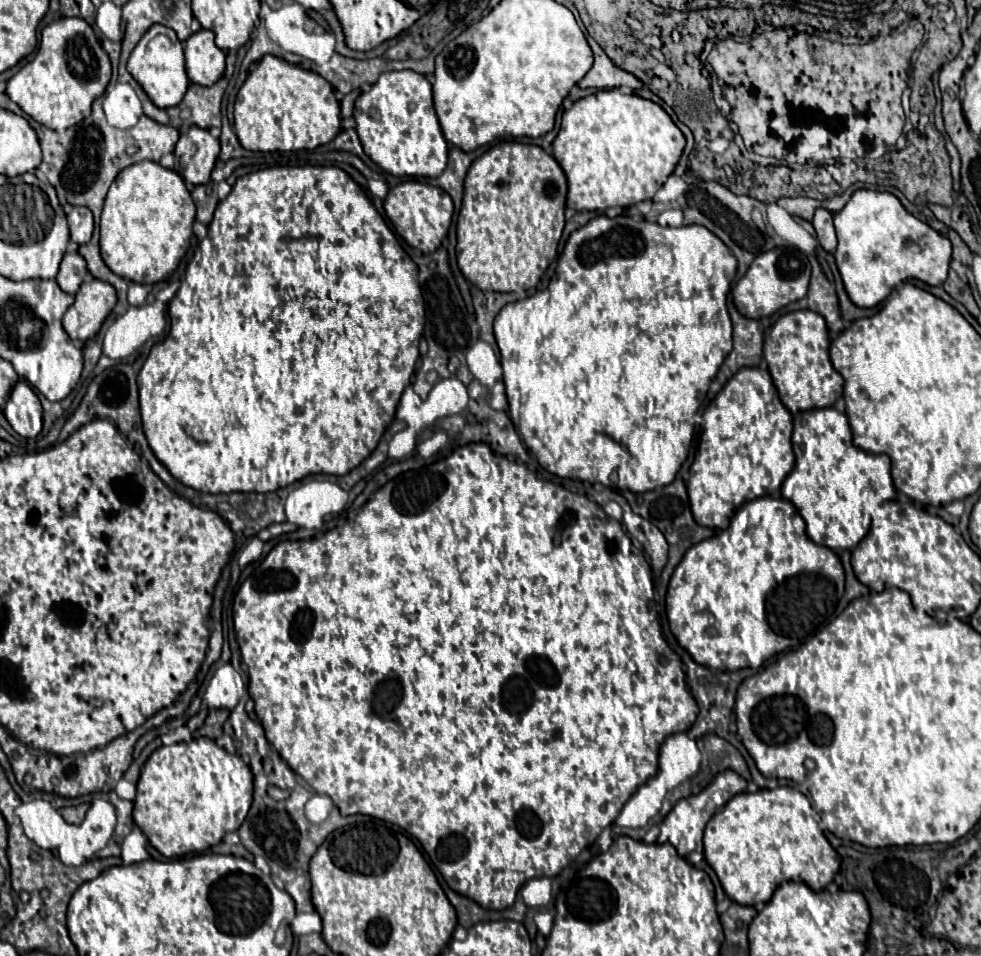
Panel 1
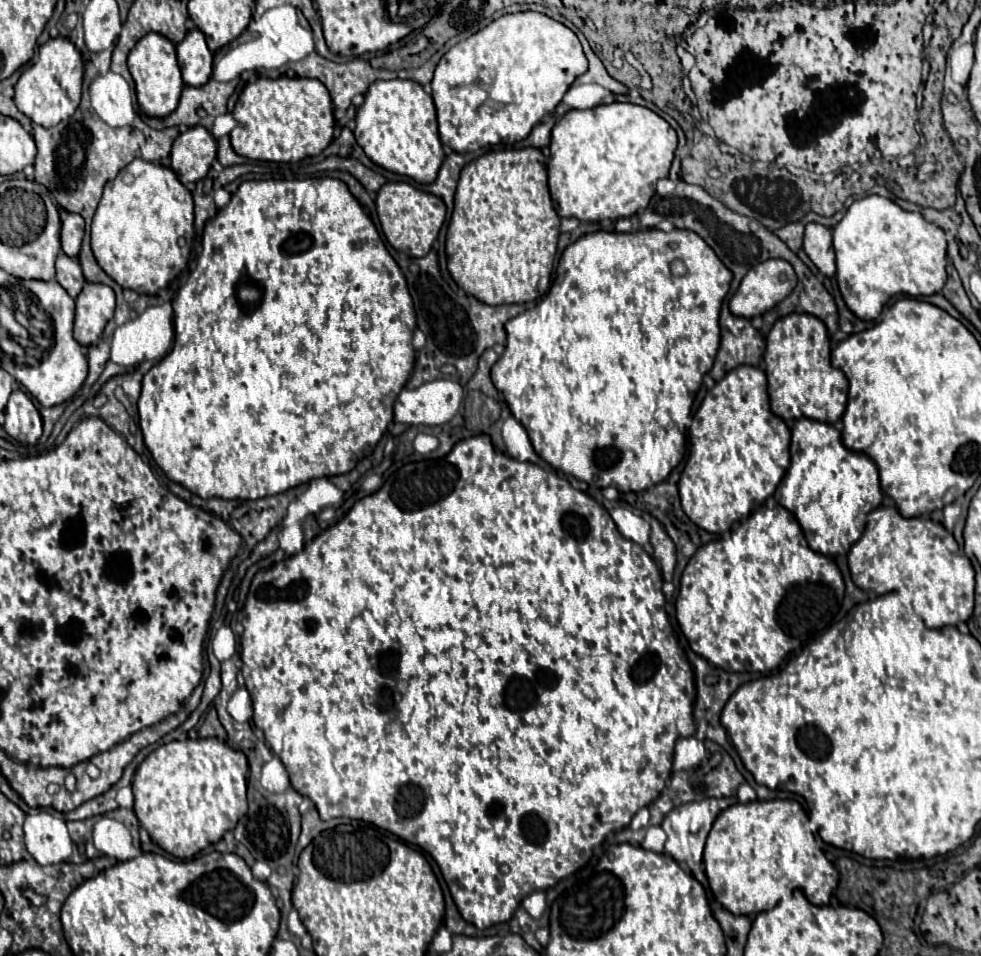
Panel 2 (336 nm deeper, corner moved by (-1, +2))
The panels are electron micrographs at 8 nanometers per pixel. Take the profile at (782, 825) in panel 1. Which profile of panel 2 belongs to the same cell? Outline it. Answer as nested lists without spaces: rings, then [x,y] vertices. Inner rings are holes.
[[[755,800],[747,804],[733,804],[723,810],[709,832],[703,852],[705,872],[717,902],[721,902],[729,912],[749,916],[752,928],[759,912],[773,910],[781,900],[791,898],[795,890],[801,890],[811,904],[827,904],[839,882],[839,872],[825,858],[823,850],[815,842],[815,836],[807,832],[807,820],[809,818],[797,800]]]

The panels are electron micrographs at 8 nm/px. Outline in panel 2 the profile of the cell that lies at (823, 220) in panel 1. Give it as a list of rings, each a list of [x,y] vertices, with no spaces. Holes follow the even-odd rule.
[[[809,222],[805,226],[805,244],[803,244],[807,256],[811,262],[825,274],[833,276],[835,274],[835,252],[833,252],[833,242],[831,242],[831,228]]]

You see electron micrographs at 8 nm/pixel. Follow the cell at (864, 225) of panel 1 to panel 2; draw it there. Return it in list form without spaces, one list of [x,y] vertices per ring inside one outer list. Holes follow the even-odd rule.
[[[871,194],[855,200],[843,220],[833,228],[833,248],[837,254],[837,284],[849,310],[861,320],[873,320],[881,314],[887,300],[895,294],[931,296],[939,292],[947,280],[947,240],[945,232],[921,218],[921,214],[899,208],[893,200]]]

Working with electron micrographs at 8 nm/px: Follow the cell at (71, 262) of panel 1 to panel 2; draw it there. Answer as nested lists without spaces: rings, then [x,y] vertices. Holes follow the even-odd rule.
[[[59,254],[59,258],[57,258],[57,282],[67,290],[67,294],[71,298],[77,298],[77,294],[81,292],[81,288],[85,284],[83,270],[81,270],[79,262],[69,258],[67,254]]]

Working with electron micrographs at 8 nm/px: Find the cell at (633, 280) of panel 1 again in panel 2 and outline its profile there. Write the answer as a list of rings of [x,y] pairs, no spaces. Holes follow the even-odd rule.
[[[643,230],[643,232],[591,232],[591,234],[585,234],[581,236],[579,240],[575,240],[573,244],[569,244],[565,248],[565,252],[561,254],[561,260],[559,260],[557,266],[557,278],[551,286],[551,290],[547,292],[545,300],[537,302],[537,306],[517,314],[515,318],[511,318],[507,324],[505,324],[505,332],[507,332],[507,342],[505,342],[505,352],[503,356],[495,362],[495,366],[491,368],[491,380],[495,384],[495,388],[499,392],[503,392],[507,404],[509,404],[509,410],[511,414],[525,426],[529,438],[531,438],[531,444],[535,448],[535,452],[549,464],[553,466],[555,470],[561,470],[565,474],[571,474],[575,476],[577,480],[583,480],[583,482],[589,482],[589,484],[595,484],[599,488],[605,488],[605,486],[615,486],[619,492],[641,492],[641,490],[647,490],[659,482],[663,482],[669,472],[683,460],[683,454],[685,454],[685,432],[687,432],[687,426],[691,424],[691,406],[693,406],[693,398],[703,382],[703,376],[711,370],[713,366],[713,360],[715,360],[715,354],[719,350],[719,340],[721,340],[721,328],[719,328],[719,310],[721,310],[721,304],[723,304],[723,298],[726,298],[733,275],[731,270],[727,270],[727,266],[723,266],[723,262],[719,262],[719,256],[707,246],[707,242],[703,242],[703,238],[699,238],[699,234],[691,232],[691,230],[671,230],[671,232],[663,232],[663,230]],[[673,260],[681,260],[685,266],[687,266],[687,272],[683,276],[673,276],[671,274],[671,262]]]

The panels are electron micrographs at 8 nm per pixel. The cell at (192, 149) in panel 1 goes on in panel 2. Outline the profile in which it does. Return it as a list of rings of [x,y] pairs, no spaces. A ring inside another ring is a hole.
[[[191,126],[185,134],[179,134],[177,140],[173,142],[173,150],[171,150],[171,168],[177,174],[181,184],[189,184],[189,182],[197,182],[201,178],[205,178],[205,174],[209,172],[213,160],[217,156],[217,142],[211,136],[211,132],[203,126]]]

